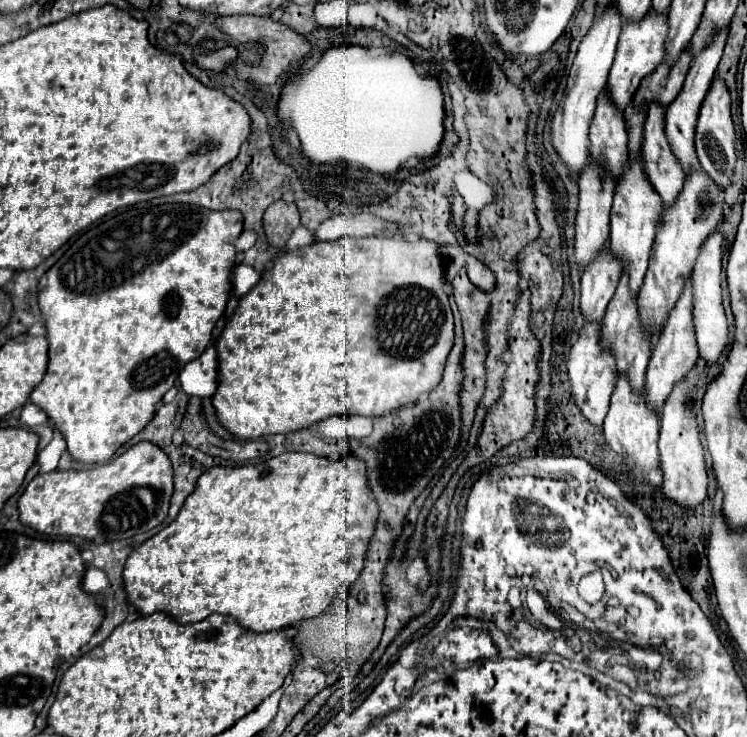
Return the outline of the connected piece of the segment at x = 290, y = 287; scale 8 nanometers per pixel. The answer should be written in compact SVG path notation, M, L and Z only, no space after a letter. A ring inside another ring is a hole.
M339 238L335 242L313 242L307 248L291 250L279 256L269 270L263 272L259 284L239 300L235 314L229 318L219 342L219 388L213 396L213 406L217 410L219 422L239 440L257 440L259 436L283 434L309 428L325 418L359 414L359 416L381 416L385 412L403 408L407 402L415 402L419 394L431 392L443 378L443 368L447 356L453 348L453 314L449 308L449 298L445 292L443 262L439 256L439 244L431 240L405 240L395 238Z

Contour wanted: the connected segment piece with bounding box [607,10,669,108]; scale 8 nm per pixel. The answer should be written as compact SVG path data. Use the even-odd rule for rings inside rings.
M649 10L649 14L645 14L645 18L641 18L641 20L627 20L623 24L619 44L617 44L617 56L613 60L613 68L611 68L609 80L607 80L609 92L611 92L617 106L625 108L627 102L637 92L641 80L663 62L667 30L669 30L667 14L659 14L655 10Z

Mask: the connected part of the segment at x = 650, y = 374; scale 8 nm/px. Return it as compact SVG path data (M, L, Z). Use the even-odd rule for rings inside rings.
M687 276L683 292L681 292L679 300L675 302L675 306L669 310L669 316L667 316L667 320L659 332L659 338L653 344L653 354L651 354L651 360L647 366L647 382L645 382L647 400L649 400L651 408L657 412L661 412L667 396L671 394L673 384L687 376L687 372L691 370L691 366L695 364L695 360L699 356L691 308L693 308L693 288L691 288L691 276Z

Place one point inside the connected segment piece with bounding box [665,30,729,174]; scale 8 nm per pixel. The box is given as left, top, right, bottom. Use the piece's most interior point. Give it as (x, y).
(681, 118)

